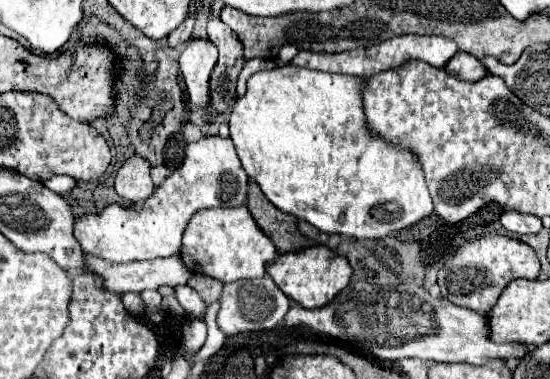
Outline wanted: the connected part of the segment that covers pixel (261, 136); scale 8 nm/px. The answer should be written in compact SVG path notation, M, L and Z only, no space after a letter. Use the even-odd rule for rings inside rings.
M276 66L256 72L248 80L246 94L236 100L228 124L242 168L258 182L264 196L278 210L294 214L326 234L378 240L430 216L432 198L416 158L364 130L360 100L362 82L362 78L296 66Z

